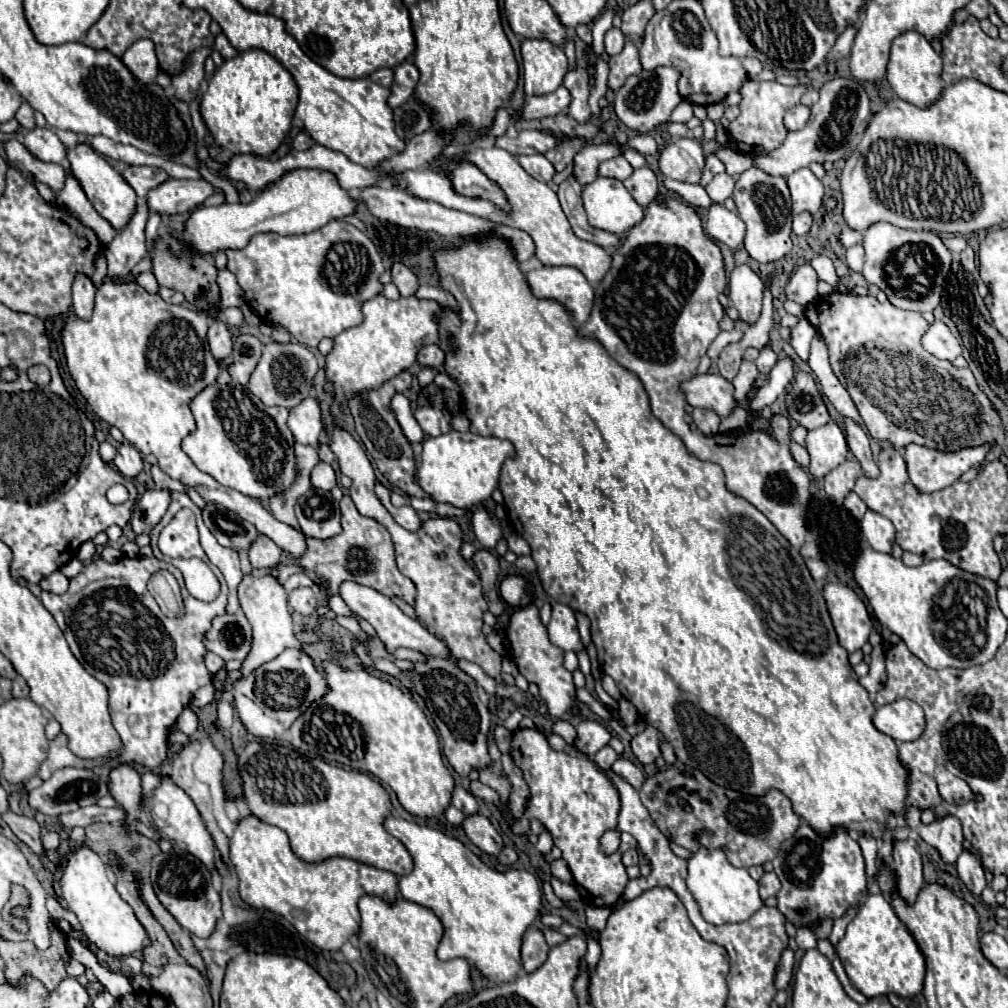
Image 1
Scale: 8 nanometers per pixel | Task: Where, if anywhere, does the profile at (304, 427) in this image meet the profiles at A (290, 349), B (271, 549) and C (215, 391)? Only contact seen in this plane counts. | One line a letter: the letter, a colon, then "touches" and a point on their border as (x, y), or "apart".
A: touches (300, 401)
B: apart
C: touches (289, 428)

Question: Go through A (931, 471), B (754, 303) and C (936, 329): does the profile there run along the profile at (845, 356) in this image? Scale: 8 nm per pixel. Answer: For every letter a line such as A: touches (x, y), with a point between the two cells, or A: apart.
A: touches (945, 450)
B: apart
C: touches (928, 351)

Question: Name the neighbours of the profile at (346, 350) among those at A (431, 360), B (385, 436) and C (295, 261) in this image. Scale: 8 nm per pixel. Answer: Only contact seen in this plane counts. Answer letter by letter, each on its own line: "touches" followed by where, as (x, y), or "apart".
A: touches (422, 347)
B: touches (380, 385)
C: touches (362, 314)

